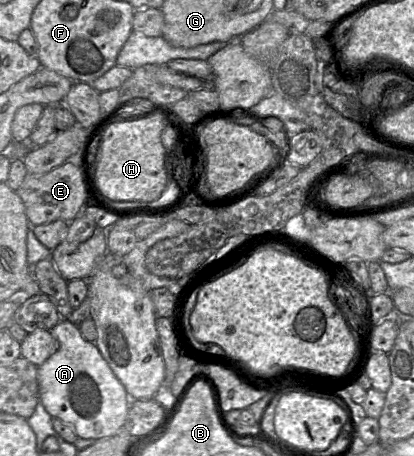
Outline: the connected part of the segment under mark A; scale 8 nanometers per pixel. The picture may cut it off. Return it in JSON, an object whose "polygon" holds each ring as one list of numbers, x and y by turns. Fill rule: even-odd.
{"polygon":[[62,319,52,330,59,349,38,367,39,401,53,417,70,424,80,438,99,440,116,435,124,426,131,403,124,385,102,356,95,342,87,341,79,326]]}

